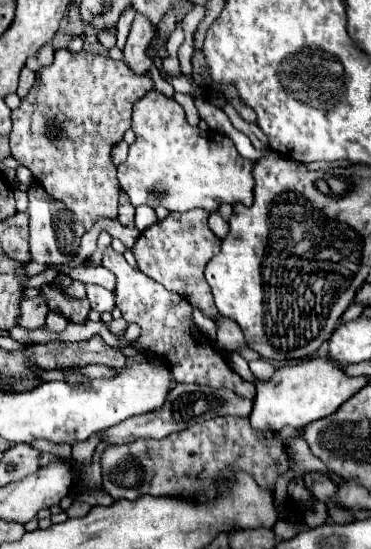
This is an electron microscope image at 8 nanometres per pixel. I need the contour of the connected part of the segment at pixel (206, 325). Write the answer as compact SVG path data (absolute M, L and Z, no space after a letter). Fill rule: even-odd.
M197 307L193 308L193 319L198 326L198 328L205 334L210 340L215 340L216 338L216 324L215 322L204 316L202 312Z

